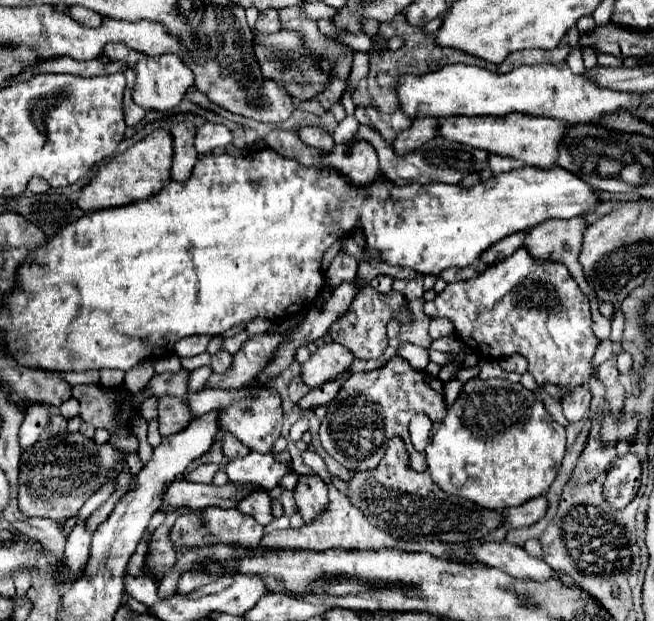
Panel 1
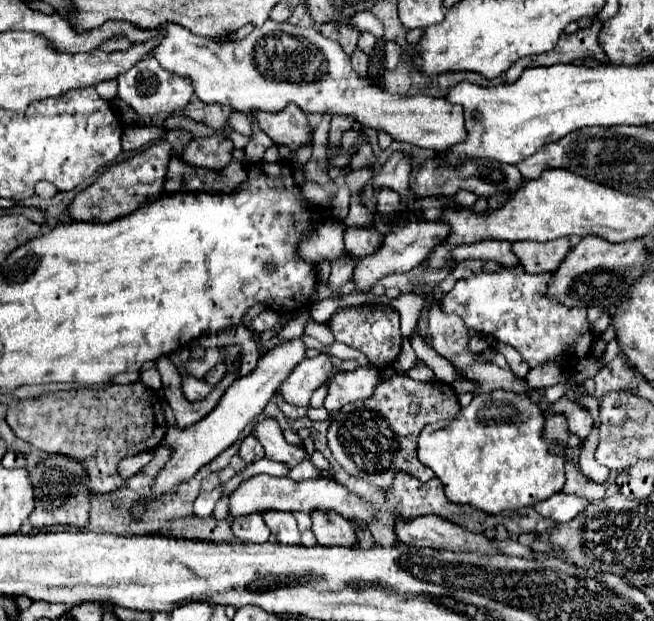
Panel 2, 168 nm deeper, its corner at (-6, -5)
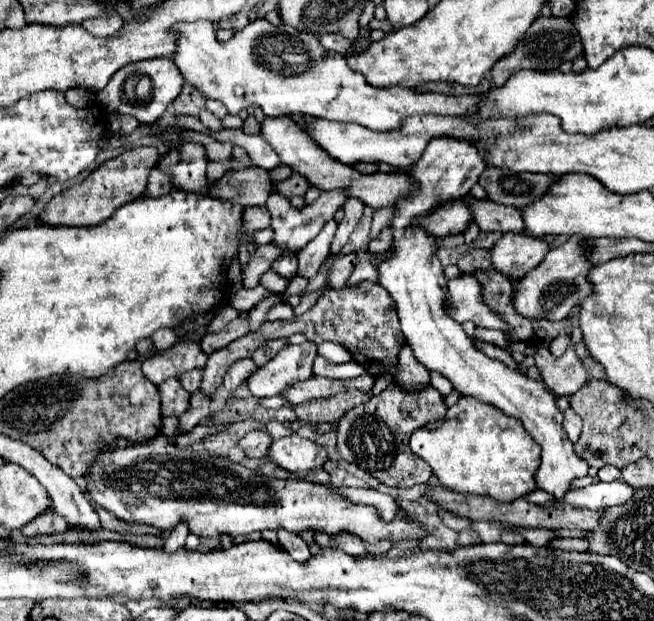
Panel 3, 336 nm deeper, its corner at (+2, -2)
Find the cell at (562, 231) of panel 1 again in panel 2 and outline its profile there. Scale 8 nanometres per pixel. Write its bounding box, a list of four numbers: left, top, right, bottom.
[512,238,570,274]

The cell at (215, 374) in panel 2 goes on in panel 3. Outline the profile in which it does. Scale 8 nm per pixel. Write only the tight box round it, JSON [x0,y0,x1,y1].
[178,369,202,393]

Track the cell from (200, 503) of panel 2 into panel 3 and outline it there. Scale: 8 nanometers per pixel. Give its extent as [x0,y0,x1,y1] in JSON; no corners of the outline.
[164,523,188,551]

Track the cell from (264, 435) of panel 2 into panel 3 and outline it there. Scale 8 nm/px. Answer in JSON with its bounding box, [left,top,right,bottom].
[268,435,328,475]

